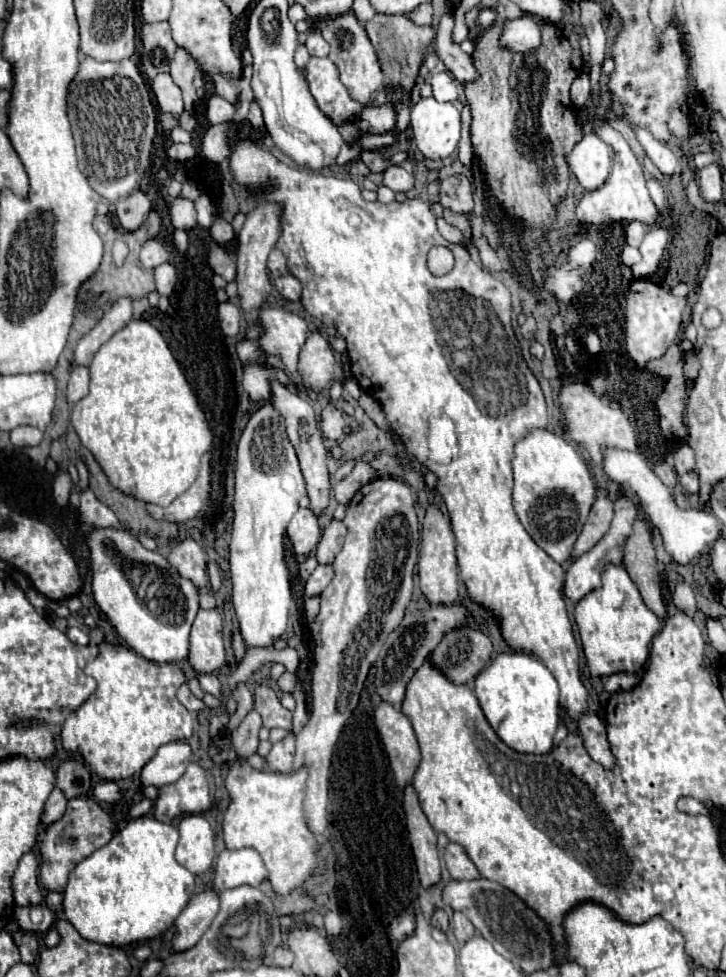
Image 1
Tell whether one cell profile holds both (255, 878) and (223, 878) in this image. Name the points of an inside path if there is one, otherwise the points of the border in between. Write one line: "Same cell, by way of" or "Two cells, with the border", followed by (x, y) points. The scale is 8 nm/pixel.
Same cell, by way of (239, 873)

